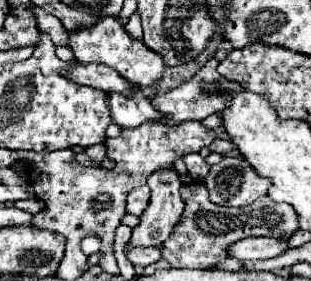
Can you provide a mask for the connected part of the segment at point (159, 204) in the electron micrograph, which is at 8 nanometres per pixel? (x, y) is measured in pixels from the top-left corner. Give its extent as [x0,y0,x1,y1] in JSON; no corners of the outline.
[130,170,184,246]

